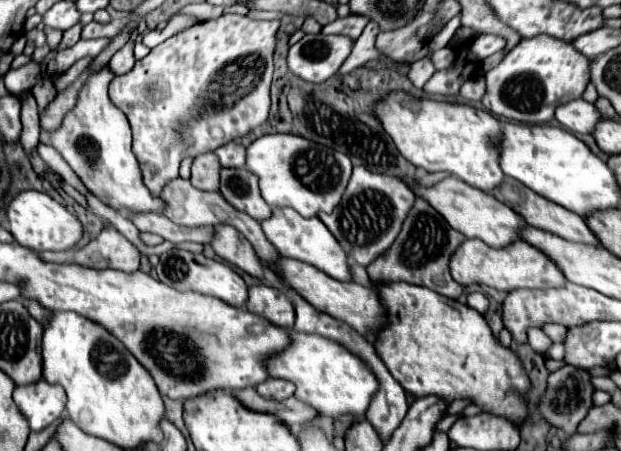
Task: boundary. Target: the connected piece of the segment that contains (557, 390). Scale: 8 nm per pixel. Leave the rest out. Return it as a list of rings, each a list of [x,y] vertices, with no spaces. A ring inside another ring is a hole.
[[[565,365],[565,367],[553,371],[549,375],[549,379],[547,379],[547,389],[545,389],[545,393],[541,395],[541,401],[539,401],[541,417],[549,425],[553,425],[553,427],[557,427],[557,429],[561,429],[561,431],[565,431],[569,435],[577,433],[577,425],[585,419],[585,415],[593,407],[591,397],[593,397],[595,387],[591,385],[589,379],[591,377],[589,377],[589,373],[585,369],[573,367],[573,365]]]

